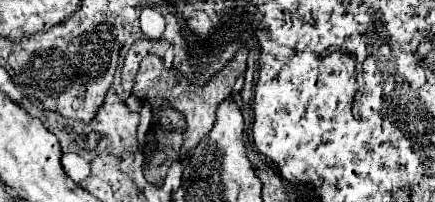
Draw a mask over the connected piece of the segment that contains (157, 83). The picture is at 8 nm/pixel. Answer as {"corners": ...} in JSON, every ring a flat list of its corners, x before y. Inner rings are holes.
{"corners":[[239,51,233,57,233,61,221,73,217,73,215,79,211,79,211,83,199,87,199,85,193,85,193,83,187,83,175,69,167,71,163,67,163,59,159,59,157,55,149,55,149,57,143,59,143,63,141,63,141,67,139,67,137,75,135,75,135,97,139,101,149,101,149,107,153,111,153,123,161,115,163,103,171,105,175,111,179,109,179,113,185,117,187,129,183,133,181,159,189,157,191,149,195,149,199,145,199,141,211,131,211,127,215,123,215,111,217,111,217,107,231,95,235,81,245,73,245,67,247,67,245,61,247,61,247,51]]}

